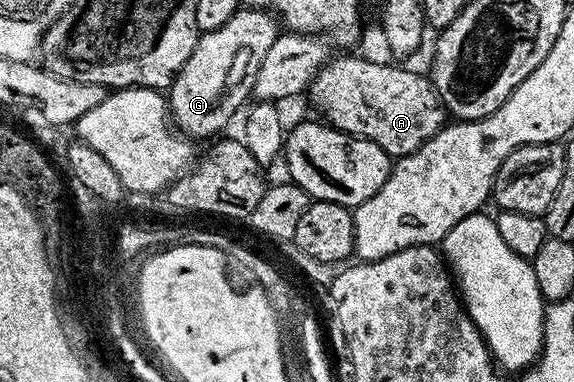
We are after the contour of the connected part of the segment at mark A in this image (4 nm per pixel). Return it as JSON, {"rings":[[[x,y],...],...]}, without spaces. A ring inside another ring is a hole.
{"rings":[[[336,56],[317,71],[307,89],[307,97],[325,115],[324,123],[330,128],[373,140],[394,158],[419,150],[423,142],[441,131],[447,113],[428,75],[416,76],[409,68],[376,64],[361,56]]]}

